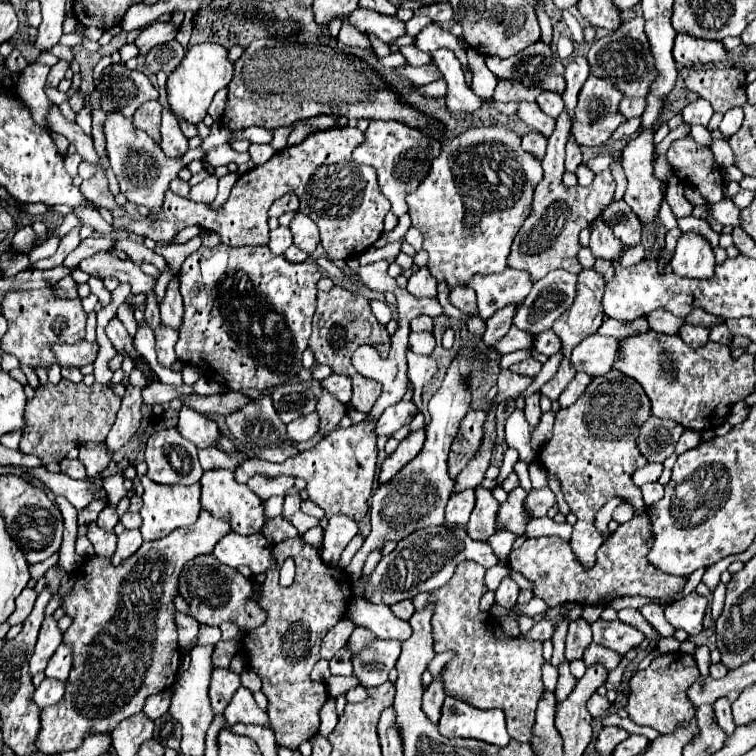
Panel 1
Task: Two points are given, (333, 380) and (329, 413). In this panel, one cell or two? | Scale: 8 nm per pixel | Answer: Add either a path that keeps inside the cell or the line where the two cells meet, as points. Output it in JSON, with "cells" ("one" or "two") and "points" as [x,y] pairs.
{"cells":"two","points":[[322,390],[327,391],[332,395],[335,395],[337,400],[340,400],[345,406],[348,407]]}

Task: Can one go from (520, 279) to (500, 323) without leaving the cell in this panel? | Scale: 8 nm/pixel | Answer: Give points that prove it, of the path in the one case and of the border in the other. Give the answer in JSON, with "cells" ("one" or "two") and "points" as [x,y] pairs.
{"cells":"two","points":[[486,320],[492,317],[492,315],[495,315],[496,311],[500,311],[501,308],[507,306],[517,306]]}

